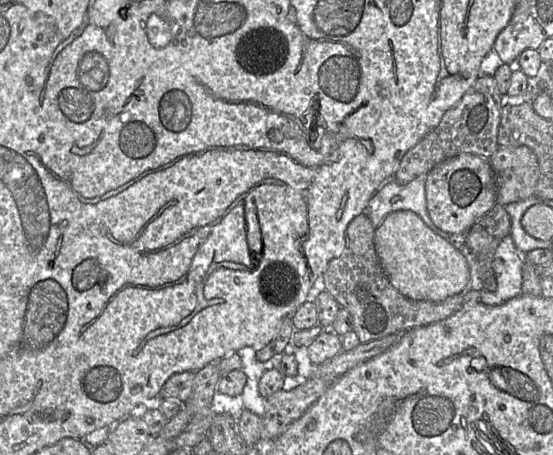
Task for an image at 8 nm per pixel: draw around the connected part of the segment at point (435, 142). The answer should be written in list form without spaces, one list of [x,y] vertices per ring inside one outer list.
[[[479,75],[459,102],[448,109],[438,126],[403,156],[394,179],[401,185],[426,177],[440,163],[462,153],[479,155],[485,159],[498,149],[497,136],[501,118],[502,96],[493,76]]]

